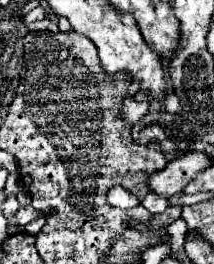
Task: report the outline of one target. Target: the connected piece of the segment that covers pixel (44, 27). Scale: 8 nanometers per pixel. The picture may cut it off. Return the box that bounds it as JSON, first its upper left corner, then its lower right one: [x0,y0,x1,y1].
[26,17,59,33]

